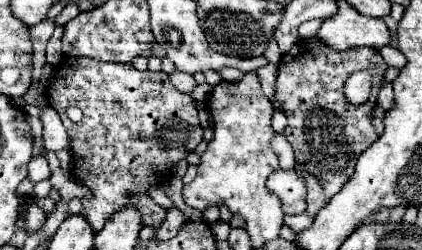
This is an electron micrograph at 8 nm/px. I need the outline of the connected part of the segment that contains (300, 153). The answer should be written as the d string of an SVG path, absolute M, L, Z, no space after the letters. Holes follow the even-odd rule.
M311 41L309 45L313 45L313 47L307 53L297 55L297 57L285 55L281 59L279 75L277 75L277 99L281 101L283 113L289 119L285 139L291 143L297 163L303 163L309 173L319 177L327 197L333 197L353 177L357 157L377 141L377 133L375 133L371 121L373 121L373 109L377 105L377 93L383 83L387 65L385 65L383 57L379 55L379 51L375 51L375 49L351 49L347 53L335 53L333 49L329 49L327 45L323 45L319 41ZM361 69L367 69L373 75L373 93L371 93L369 103L365 103L363 107L353 107L343 97L343 83L347 81L347 77L351 73L361 71Z

